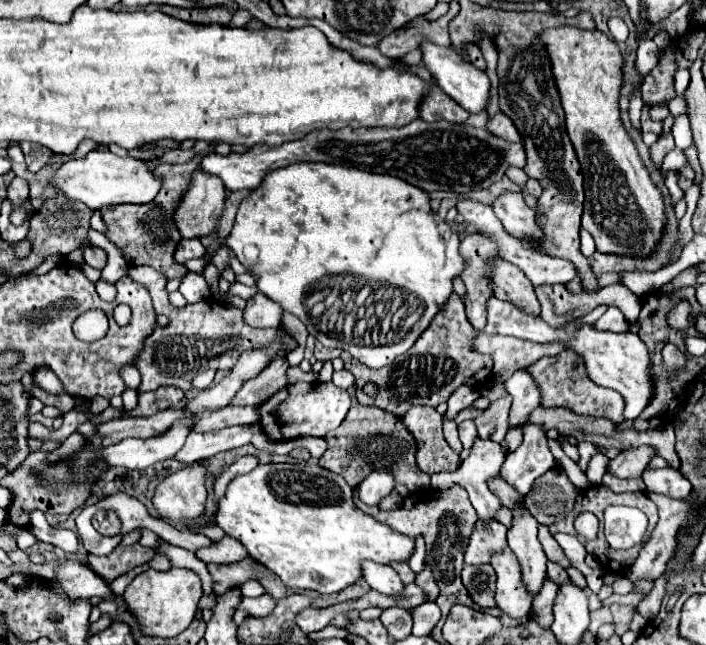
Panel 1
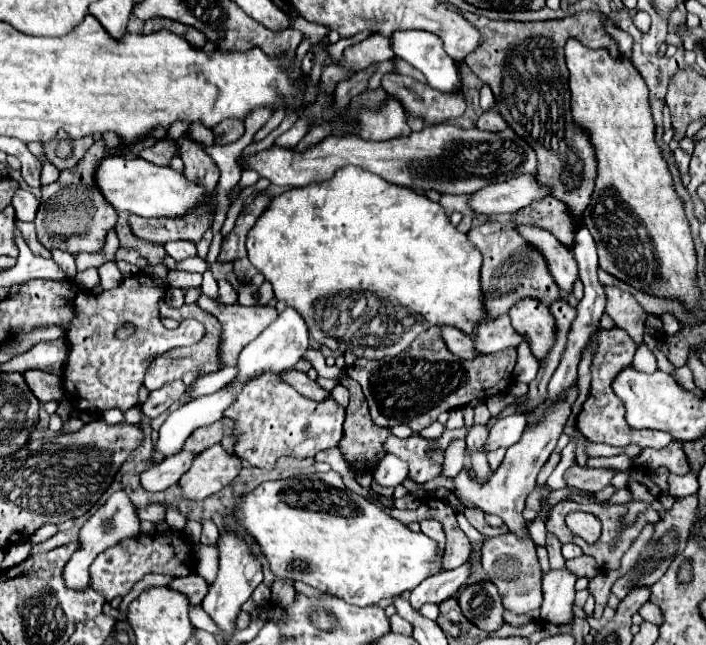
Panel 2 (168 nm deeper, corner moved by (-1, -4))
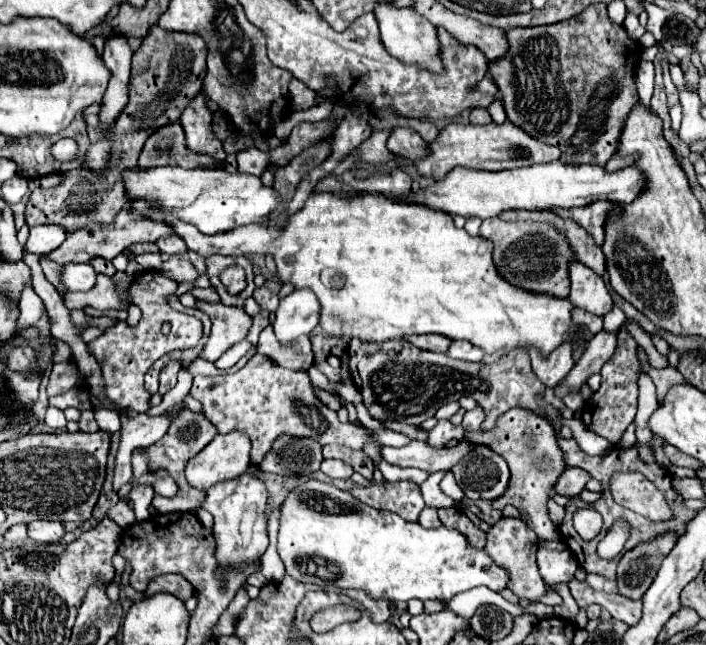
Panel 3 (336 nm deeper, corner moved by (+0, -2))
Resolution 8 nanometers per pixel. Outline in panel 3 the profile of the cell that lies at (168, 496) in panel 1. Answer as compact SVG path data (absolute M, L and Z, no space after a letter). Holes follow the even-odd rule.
M217 434L185 468L187 482L197 490L233 480L249 470L251 442L245 434Z

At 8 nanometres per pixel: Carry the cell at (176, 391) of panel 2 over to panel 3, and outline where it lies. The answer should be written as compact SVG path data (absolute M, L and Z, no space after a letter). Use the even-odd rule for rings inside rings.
M169 364L165 366L165 370L159 376L159 394L163 396L165 392L169 392L175 384L177 384L177 374L181 370L181 364Z

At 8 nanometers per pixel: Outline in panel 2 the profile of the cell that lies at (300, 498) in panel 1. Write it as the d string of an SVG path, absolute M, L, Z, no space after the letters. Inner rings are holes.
M336 472L314 474L302 478L286 478L260 484L254 492L242 496L238 504L238 520L256 538L270 568L286 582L302 580L308 586L334 594L348 604L366 608L378 604L382 598L394 598L414 590L422 580L442 570L442 558L434 540L422 532L412 532L376 504L348 490Z

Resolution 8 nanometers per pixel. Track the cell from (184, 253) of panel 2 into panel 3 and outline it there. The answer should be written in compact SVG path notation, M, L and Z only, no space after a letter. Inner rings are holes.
M179 236L159 238L155 244L159 246L159 250L161 250L165 256L185 256L185 254L187 254L187 244L185 244Z

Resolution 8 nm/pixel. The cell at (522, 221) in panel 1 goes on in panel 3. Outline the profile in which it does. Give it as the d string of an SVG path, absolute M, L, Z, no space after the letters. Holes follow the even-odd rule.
M569 260L569 278L571 278L569 302L597 316L605 316L613 308L607 284L603 282L601 276L593 274L593 270L589 270L585 264Z

